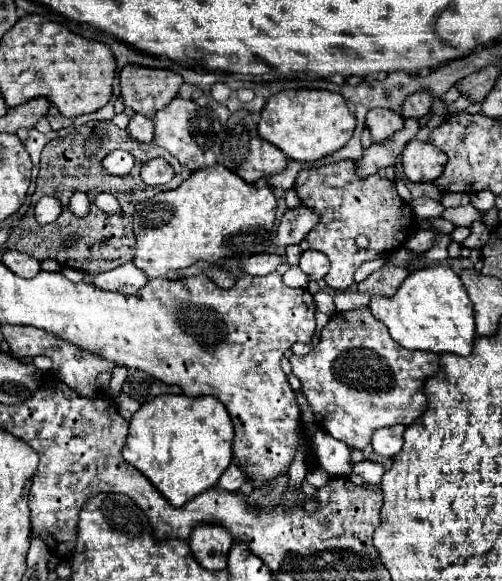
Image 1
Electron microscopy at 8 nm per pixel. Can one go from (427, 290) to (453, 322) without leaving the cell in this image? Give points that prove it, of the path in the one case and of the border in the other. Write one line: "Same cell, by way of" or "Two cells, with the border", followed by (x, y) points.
Same cell, by way of (448, 323)

